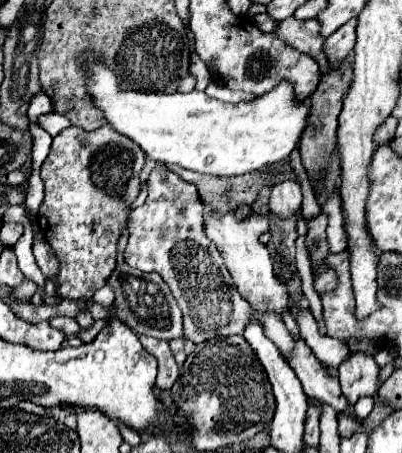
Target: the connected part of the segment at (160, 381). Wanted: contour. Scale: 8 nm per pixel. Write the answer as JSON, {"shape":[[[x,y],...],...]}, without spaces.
{"shape":[[[139,335],[139,341],[149,351],[157,357],[159,361],[159,373],[157,373],[157,387],[161,389],[169,389],[175,379],[179,377],[179,365],[173,357],[171,347],[167,347],[165,340],[158,340],[146,335]]]}

